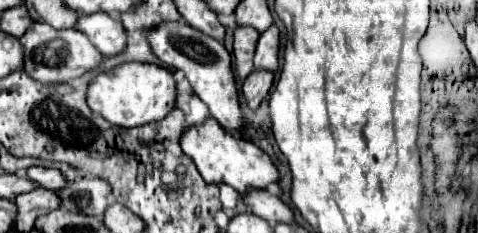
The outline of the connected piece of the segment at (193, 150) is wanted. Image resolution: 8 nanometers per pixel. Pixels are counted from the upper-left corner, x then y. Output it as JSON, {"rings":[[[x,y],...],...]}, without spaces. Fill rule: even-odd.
{"rings":[[[208,117],[202,125],[186,127],[180,135],[180,147],[196,163],[200,175],[208,183],[226,183],[234,187],[238,193],[246,193],[248,187],[262,189],[278,181],[278,171],[274,163],[260,147],[222,129],[212,117]]]}

